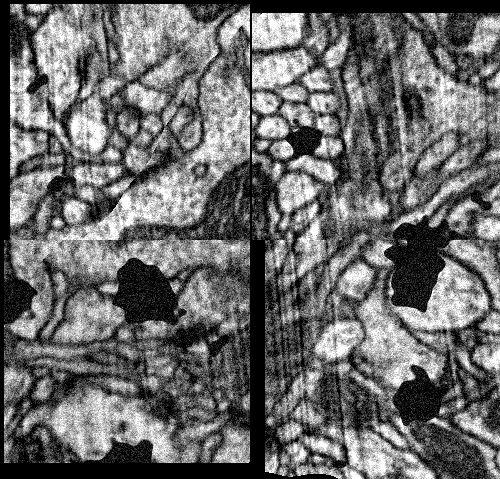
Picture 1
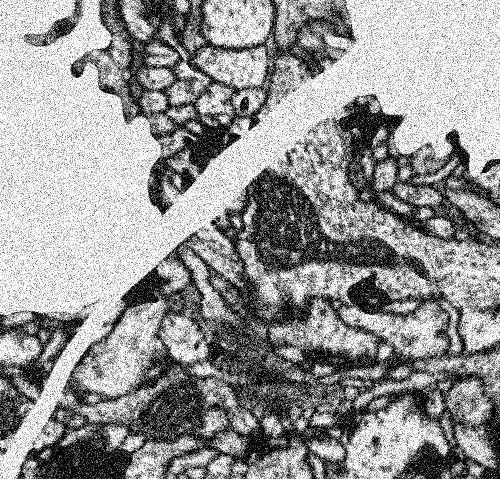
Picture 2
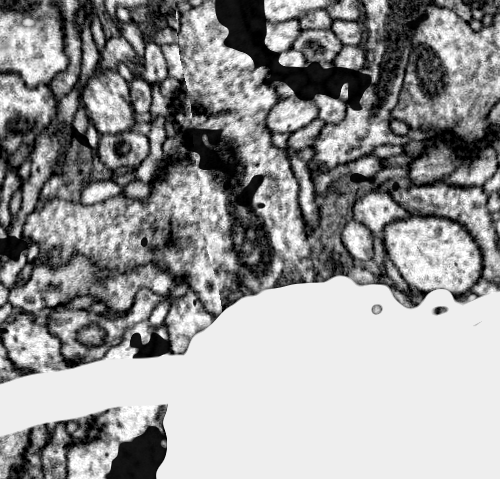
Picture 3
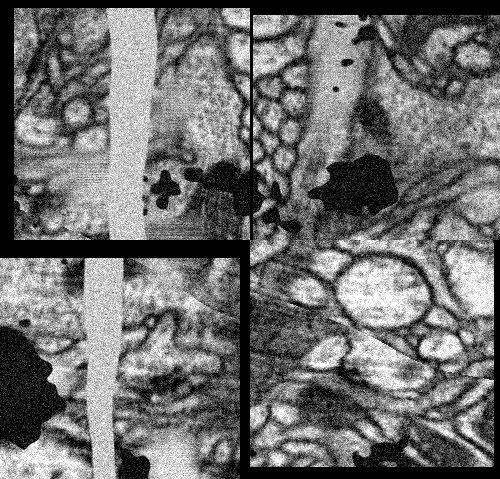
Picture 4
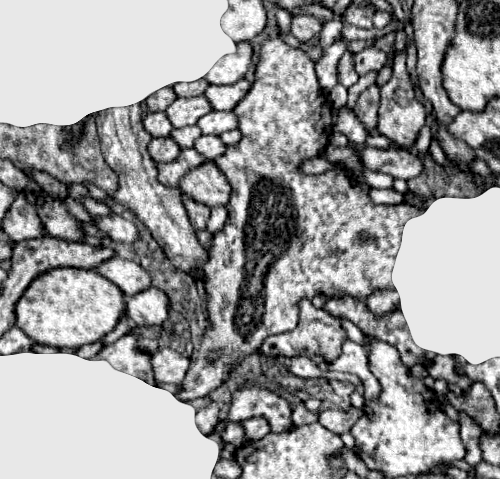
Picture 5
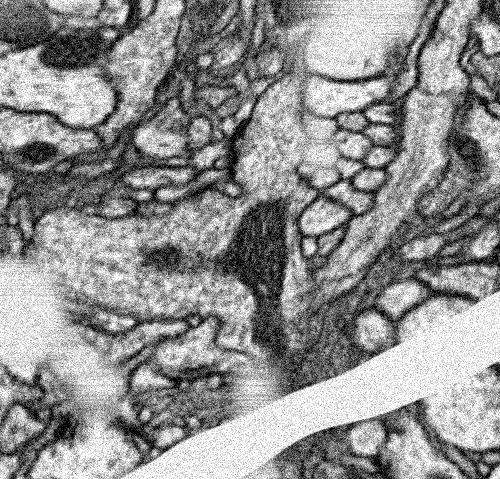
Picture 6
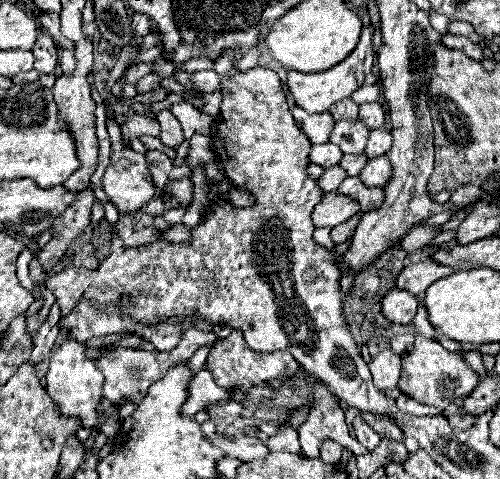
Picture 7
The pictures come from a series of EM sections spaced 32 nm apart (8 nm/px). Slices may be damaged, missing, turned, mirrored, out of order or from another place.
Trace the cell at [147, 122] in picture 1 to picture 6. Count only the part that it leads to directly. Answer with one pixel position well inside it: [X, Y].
[230, 129]

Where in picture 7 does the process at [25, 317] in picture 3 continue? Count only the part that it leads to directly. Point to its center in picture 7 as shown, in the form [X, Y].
[77, 387]

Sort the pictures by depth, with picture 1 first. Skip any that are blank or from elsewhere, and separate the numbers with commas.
1, 2, 4, 6, 5, 7, 3

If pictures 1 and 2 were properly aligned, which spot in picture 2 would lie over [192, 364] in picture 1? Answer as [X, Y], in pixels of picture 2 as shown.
[328, 385]

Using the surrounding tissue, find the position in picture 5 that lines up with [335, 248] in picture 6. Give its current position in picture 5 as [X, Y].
[192, 222]

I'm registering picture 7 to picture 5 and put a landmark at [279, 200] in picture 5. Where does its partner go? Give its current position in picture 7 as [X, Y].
[264, 230]

